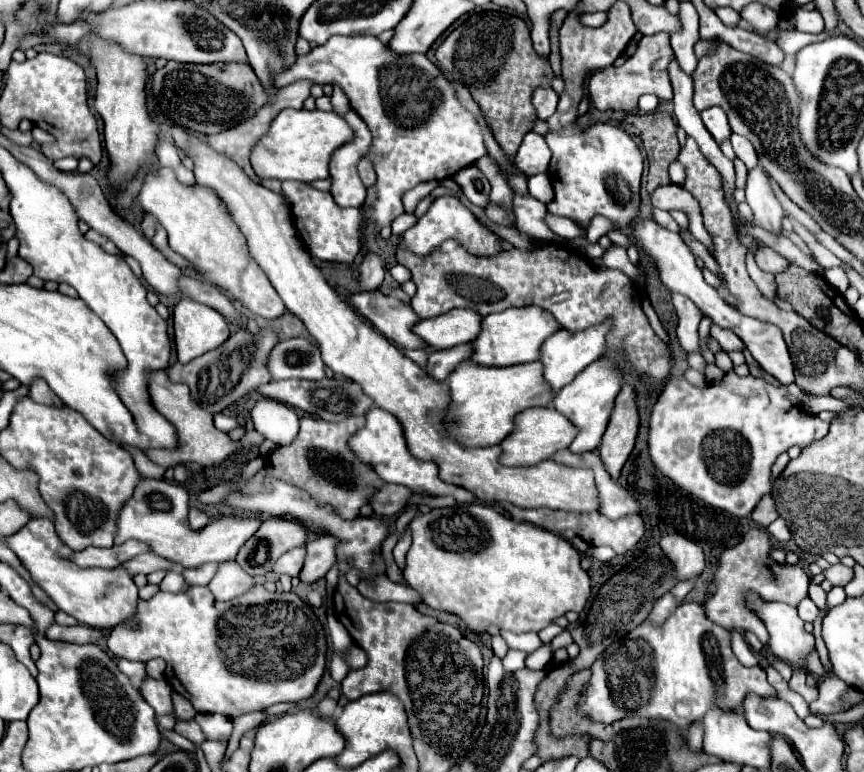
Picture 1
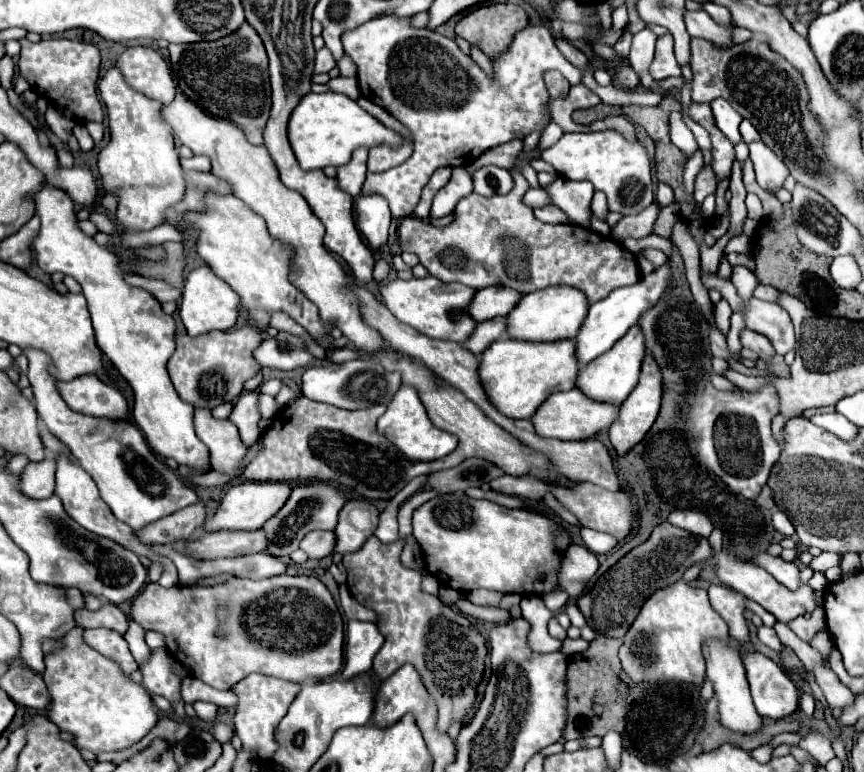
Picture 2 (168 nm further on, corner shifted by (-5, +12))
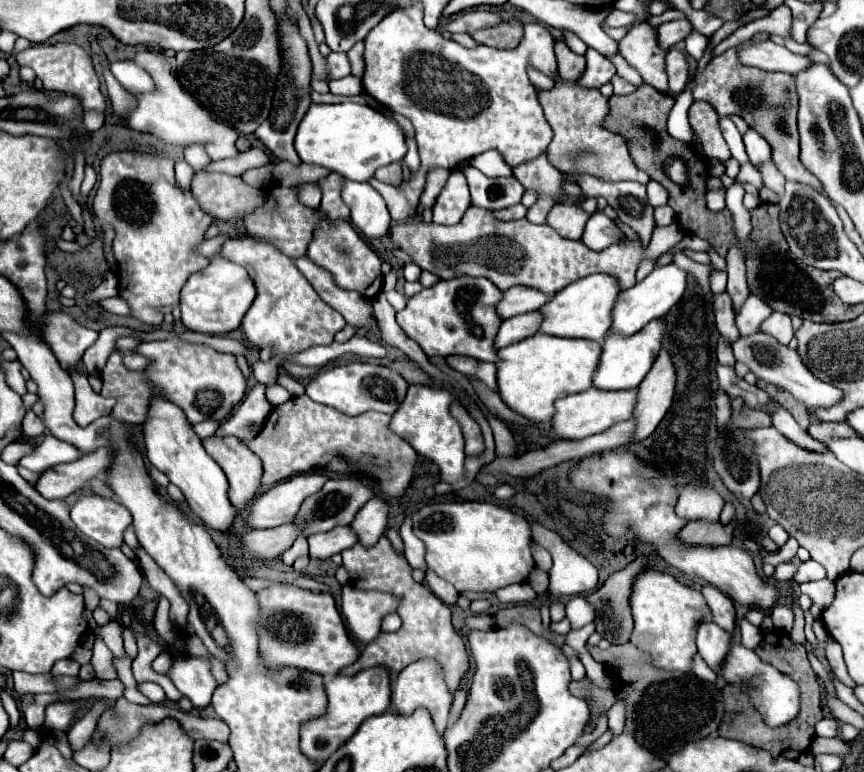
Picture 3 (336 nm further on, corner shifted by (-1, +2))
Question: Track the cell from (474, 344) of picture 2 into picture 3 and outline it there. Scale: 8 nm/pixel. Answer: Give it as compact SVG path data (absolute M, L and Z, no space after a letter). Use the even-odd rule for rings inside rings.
M528 312L528 314L504 320L494 338L494 348L504 348L504 346L520 342L528 336L534 336L538 332L538 320L540 320L538 312L532 312L532 314Z

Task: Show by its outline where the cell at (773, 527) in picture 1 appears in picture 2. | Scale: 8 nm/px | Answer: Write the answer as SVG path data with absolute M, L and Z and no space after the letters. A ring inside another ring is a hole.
M774 510L774 516L772 516L772 524L774 528L784 534L784 536L794 536L794 526L792 522L786 518L786 514L782 514L780 510Z

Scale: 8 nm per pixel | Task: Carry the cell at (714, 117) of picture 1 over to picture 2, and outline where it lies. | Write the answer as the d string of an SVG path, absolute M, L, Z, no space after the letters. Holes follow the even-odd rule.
M716 98L712 102L712 112L714 112L714 118L716 118L716 124L718 128L728 136L728 140L732 144L738 144L742 142L742 136L738 132L738 126L742 122L742 118L738 116L738 112L730 106L728 100L722 100L722 98Z

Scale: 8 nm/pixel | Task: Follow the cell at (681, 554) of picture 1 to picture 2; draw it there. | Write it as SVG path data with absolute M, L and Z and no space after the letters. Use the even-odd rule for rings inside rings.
M694 508L672 510L668 516L668 522L672 522L678 528L684 528L692 534L700 534L700 536L710 536L710 532L714 530L714 524L708 518L708 514L704 514L702 510L694 510Z

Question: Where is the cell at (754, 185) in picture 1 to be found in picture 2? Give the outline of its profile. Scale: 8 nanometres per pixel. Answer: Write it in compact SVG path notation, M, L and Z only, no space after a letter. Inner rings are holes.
M762 140L750 142L748 148L750 148L750 160L754 164L758 184L768 192L776 192L784 184L786 176L790 174L786 164Z

